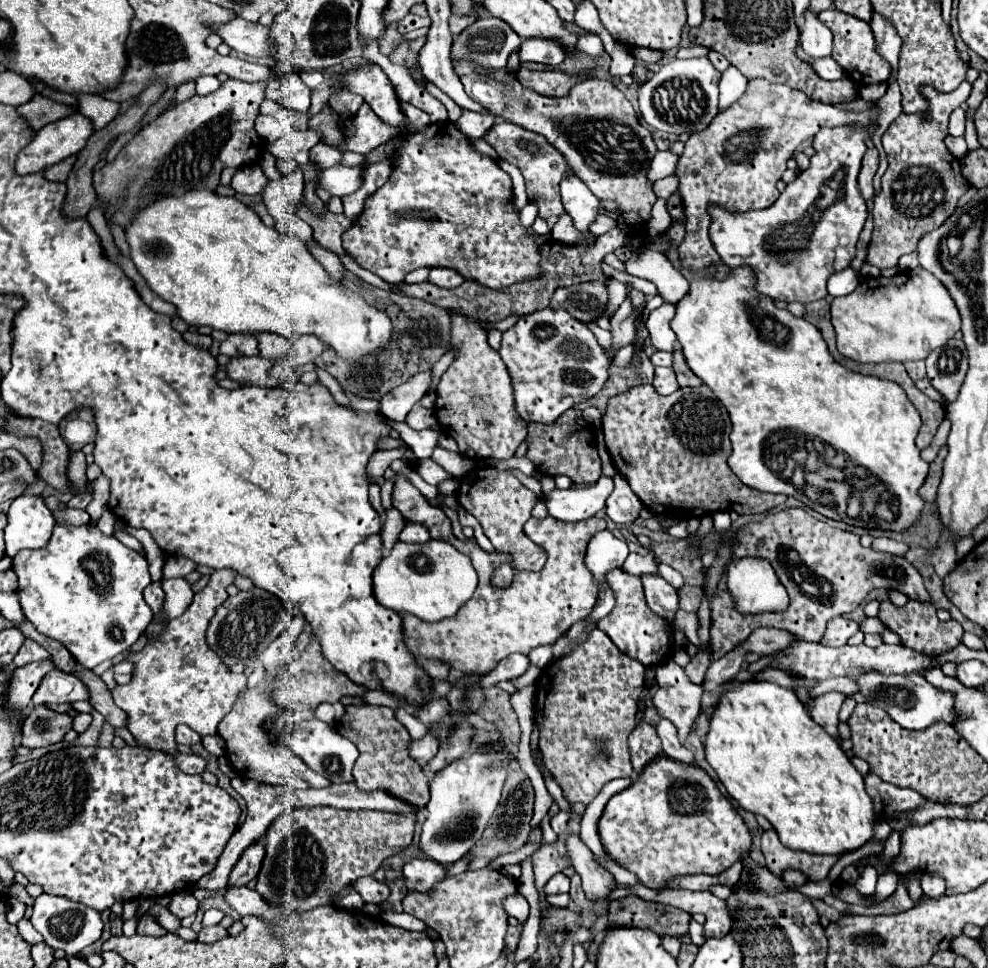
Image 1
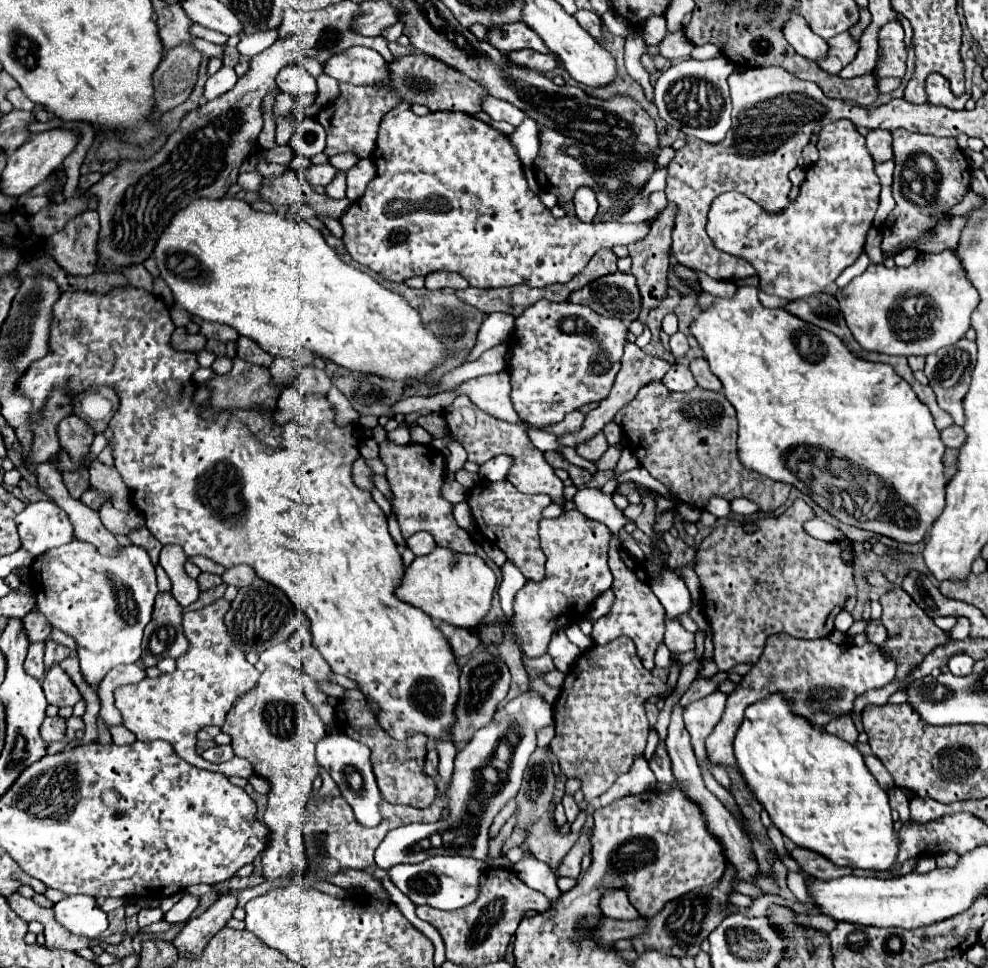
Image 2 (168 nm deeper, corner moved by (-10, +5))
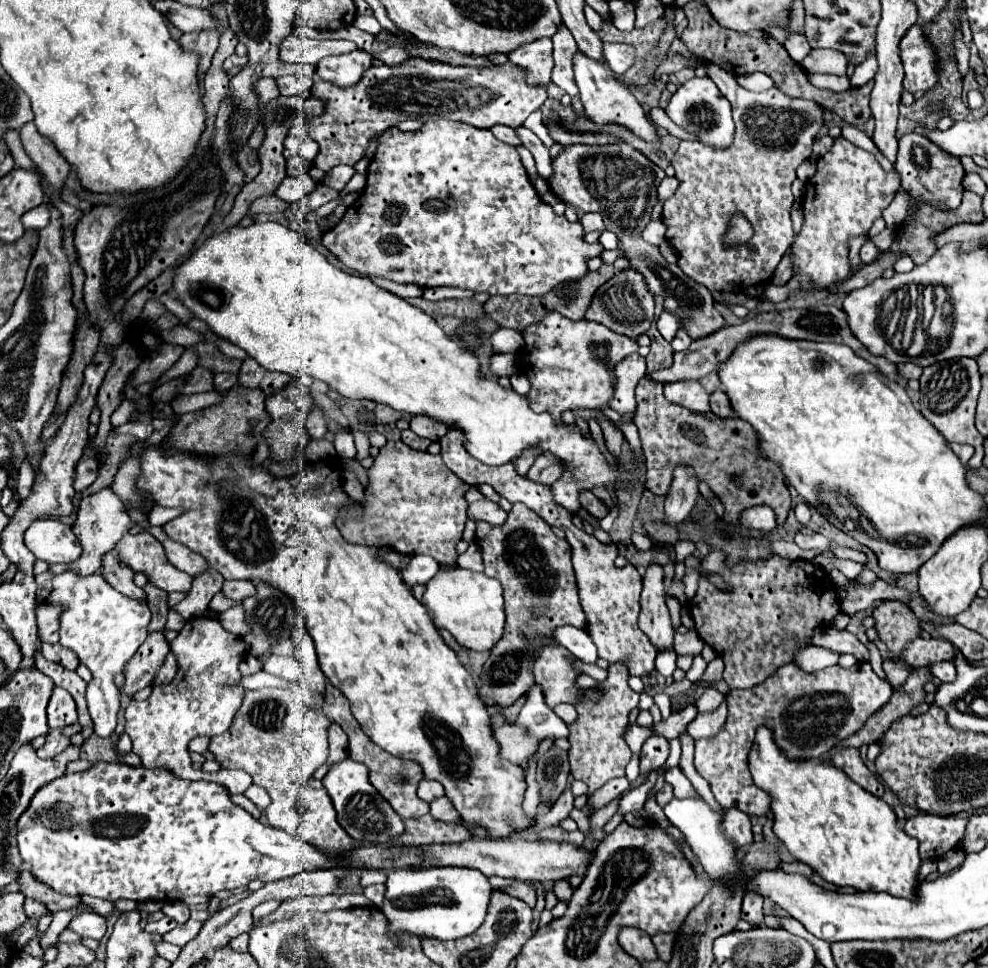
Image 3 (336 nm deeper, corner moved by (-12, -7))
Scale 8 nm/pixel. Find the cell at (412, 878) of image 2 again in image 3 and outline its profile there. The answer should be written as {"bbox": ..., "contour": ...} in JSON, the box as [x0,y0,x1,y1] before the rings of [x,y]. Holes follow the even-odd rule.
{"bbox":[380,866,492,940],"contour":[[[436,866],[422,870],[392,870],[386,880],[386,898],[380,910],[390,922],[390,934],[410,932],[456,940],[472,934],[484,920],[492,886],[480,870],[458,866]]]}

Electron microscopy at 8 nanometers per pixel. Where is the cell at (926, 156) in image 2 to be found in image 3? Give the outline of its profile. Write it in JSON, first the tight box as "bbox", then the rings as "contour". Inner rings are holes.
{"bbox":[896,134,964,210],"contour":[[[904,134],[900,138],[900,148],[898,148],[898,160],[896,160],[896,172],[902,178],[902,188],[910,194],[910,210],[916,206],[916,202],[930,204],[938,210],[954,210],[962,204],[962,178],[964,178],[964,168],[960,164],[960,158],[940,150],[934,146],[930,140],[922,138],[922,134]]]}

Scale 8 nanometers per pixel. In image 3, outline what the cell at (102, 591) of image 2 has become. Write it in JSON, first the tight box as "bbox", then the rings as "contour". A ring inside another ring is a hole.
{"bbox":[46,572,152,738],"contour":[[[64,572],[52,578],[52,592],[48,594],[46,602],[62,606],[58,618],[60,644],[76,652],[80,662],[92,672],[92,680],[86,688],[86,702],[94,720],[94,734],[108,738],[116,728],[116,714],[120,708],[114,678],[116,674],[124,674],[126,662],[130,662],[148,636],[148,624],[152,616],[148,602],[126,598],[114,590],[102,578],[102,574],[80,576],[74,572]]]}

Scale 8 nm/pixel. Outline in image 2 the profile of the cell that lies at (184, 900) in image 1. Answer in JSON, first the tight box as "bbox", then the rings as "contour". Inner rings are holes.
{"bbox":[164,894,198,924],"contour":[[[186,894],[178,904],[174,904],[174,906],[164,914],[164,920],[170,922],[170,924],[184,924],[184,922],[190,918],[190,914],[196,910],[196,906],[198,906],[198,898]]]}

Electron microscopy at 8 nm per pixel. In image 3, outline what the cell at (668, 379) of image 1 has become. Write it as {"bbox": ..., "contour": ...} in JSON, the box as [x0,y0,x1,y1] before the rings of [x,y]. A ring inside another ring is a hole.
{"bbox":[664,380,710,412],"contour":[[[696,380],[670,382],[664,386],[664,396],[672,404],[680,404],[692,412],[710,412],[708,392]]]}

